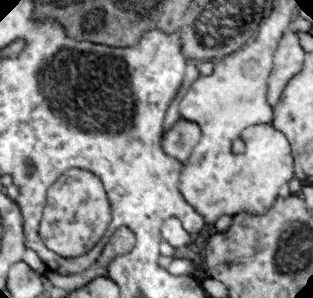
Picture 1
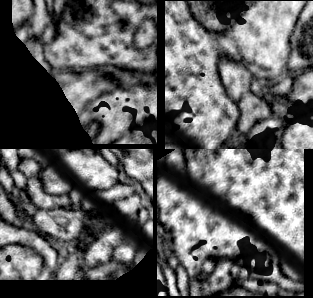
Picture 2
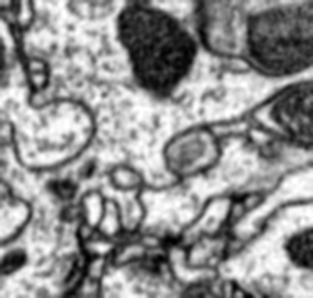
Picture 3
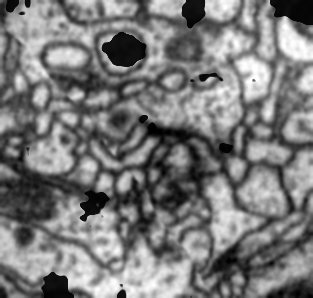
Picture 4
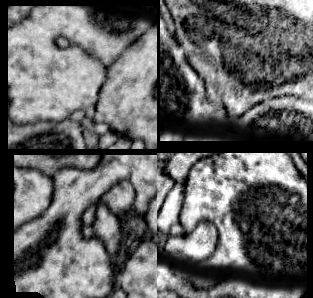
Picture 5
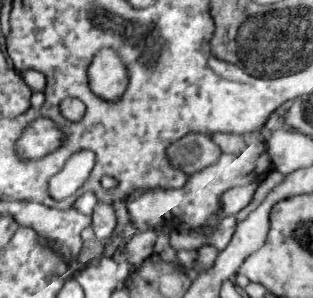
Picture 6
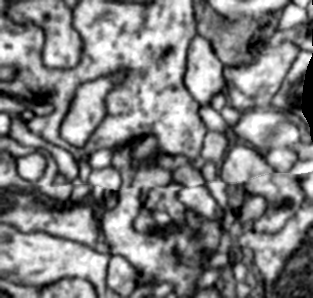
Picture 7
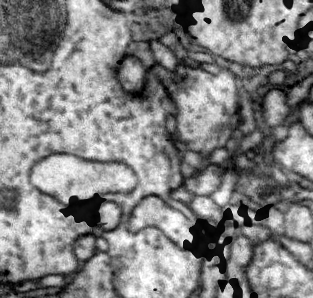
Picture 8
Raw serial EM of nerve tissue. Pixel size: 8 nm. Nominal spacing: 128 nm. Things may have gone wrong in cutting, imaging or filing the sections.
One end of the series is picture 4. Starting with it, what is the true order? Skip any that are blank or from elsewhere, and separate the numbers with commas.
4, 7, 2, 8, 6, 3, 1, 5

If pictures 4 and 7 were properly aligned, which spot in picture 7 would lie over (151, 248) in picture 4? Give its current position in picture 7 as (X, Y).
(138, 221)

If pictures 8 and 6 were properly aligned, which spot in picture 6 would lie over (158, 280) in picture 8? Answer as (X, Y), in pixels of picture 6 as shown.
(11, 162)

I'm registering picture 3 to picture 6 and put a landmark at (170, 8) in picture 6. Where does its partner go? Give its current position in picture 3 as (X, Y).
(181, 0)

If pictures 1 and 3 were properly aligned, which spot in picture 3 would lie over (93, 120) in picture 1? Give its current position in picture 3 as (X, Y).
(133, 83)

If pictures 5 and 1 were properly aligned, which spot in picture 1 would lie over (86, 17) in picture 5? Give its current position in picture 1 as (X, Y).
(230, 117)

